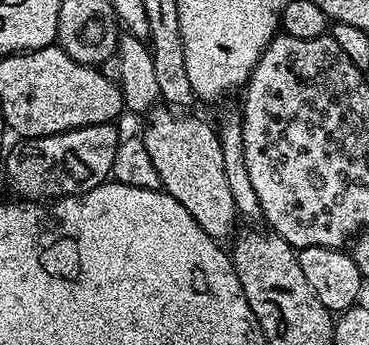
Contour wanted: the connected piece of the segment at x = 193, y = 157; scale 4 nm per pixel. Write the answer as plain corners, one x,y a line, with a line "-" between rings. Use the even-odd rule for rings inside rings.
166,105
151,107
144,116
144,122
146,128
140,131
140,137
144,141
144,149
148,149
148,157
152,157
162,190
192,213
192,221
196,221
208,237
229,240
235,234
234,219
237,220
239,214
224,173
219,132
210,128
204,120
193,119
190,113
179,113

